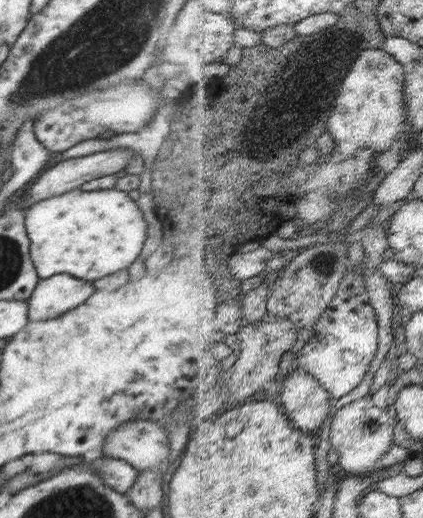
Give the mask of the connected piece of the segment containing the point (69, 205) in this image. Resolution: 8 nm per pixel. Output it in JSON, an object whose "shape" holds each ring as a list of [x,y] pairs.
{"shape":[[[113,187],[97,191],[75,188],[37,201],[27,209],[24,224],[30,240],[30,258],[39,279],[69,273],[93,282],[130,267],[147,239],[148,224],[143,219],[127,192]]]}

